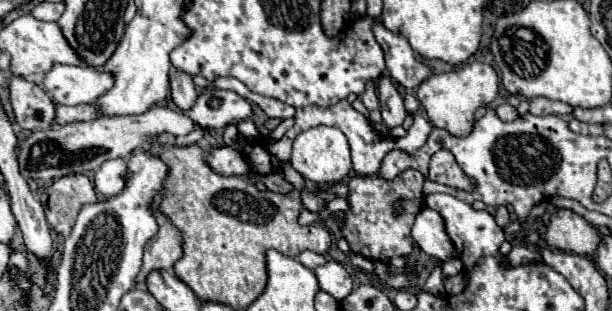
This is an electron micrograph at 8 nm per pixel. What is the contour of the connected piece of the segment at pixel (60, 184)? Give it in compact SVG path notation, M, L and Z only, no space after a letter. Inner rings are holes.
M68 175L56 179L46 189L46 219L58 233L68 237L80 207L86 203L96 203L94 185L86 175Z

